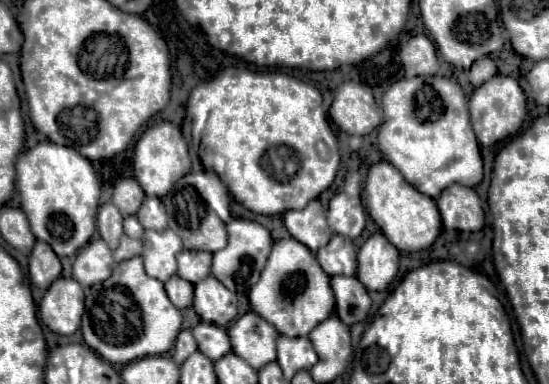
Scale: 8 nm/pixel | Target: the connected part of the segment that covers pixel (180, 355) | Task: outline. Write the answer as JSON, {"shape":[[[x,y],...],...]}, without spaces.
{"shape":[[[181,331],[179,337],[177,337],[177,345],[175,345],[173,361],[177,361],[177,365],[181,365],[193,351],[197,351],[197,343],[195,343],[191,331]]]}

